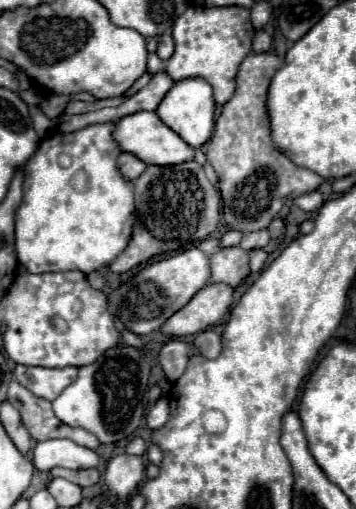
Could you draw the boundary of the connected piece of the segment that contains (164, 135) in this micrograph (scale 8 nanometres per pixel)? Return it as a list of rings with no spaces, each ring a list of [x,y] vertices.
[[[136,112],[130,116],[120,118],[114,124],[112,138],[124,152],[132,152],[136,158],[144,160],[144,164],[156,164],[156,166],[174,166],[182,162],[190,162],[194,158],[194,148],[184,144],[176,132],[172,132],[162,120],[156,116],[156,112]]]

